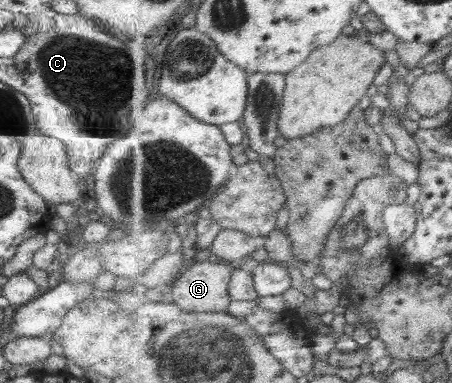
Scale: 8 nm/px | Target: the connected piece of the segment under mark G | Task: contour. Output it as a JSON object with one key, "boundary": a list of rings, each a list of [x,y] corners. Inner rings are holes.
{"boundary":[[[196,262],[187,267],[184,273],[175,281],[165,293],[168,299],[174,299],[176,305],[180,305],[185,311],[192,313],[224,313],[231,306],[229,284],[233,271],[226,262]]]}

